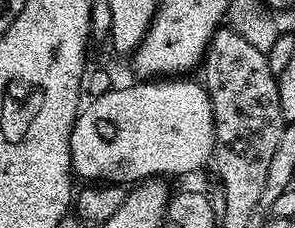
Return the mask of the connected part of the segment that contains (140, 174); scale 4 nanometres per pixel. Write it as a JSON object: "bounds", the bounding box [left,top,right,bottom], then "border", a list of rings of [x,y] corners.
{"bounds":[71,76,217,184],"border":[[[165,76],[160,80],[137,80],[134,86],[118,85],[108,90],[103,96],[94,98],[84,103],[83,109],[78,113],[73,131],[71,132],[71,164],[73,173],[78,179],[89,178],[93,184],[136,184],[145,181],[146,178],[166,176],[165,174],[193,174],[206,165],[210,165],[213,156],[213,145],[217,139],[217,124],[213,121],[213,105],[209,99],[209,92],[200,81],[192,82],[189,76]]]}

